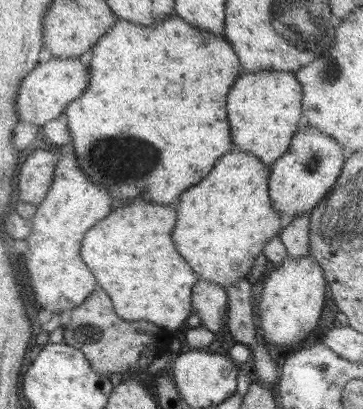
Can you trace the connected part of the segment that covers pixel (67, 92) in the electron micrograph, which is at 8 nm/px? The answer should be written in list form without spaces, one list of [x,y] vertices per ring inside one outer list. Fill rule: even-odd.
[[[51,58],[47,62],[40,62],[33,68],[18,88],[16,96],[16,111],[20,121],[32,122],[38,127],[44,126],[48,121],[64,115],[66,106],[72,100],[78,100],[90,81],[89,64],[84,64],[80,58]]]

